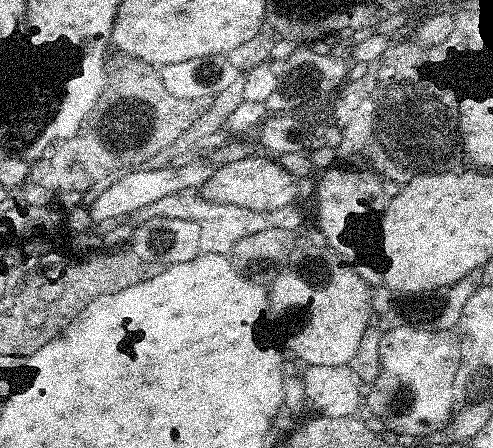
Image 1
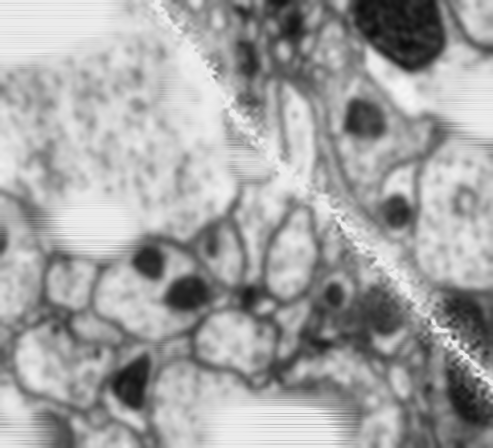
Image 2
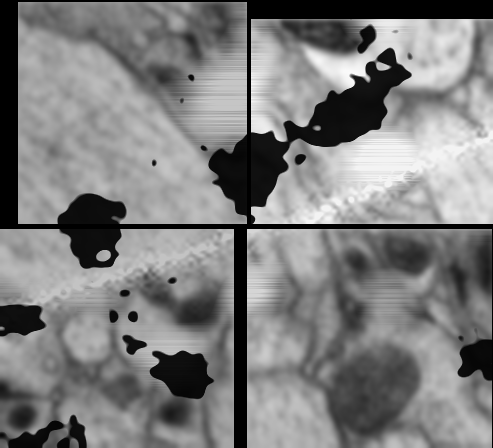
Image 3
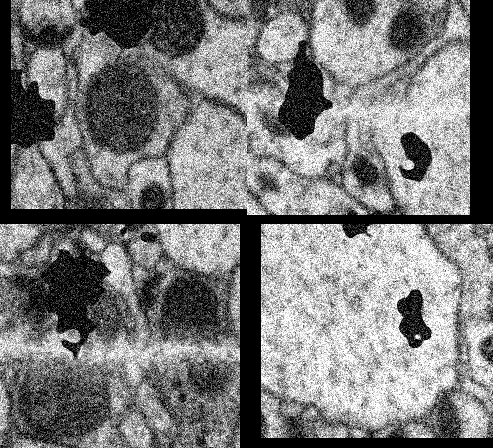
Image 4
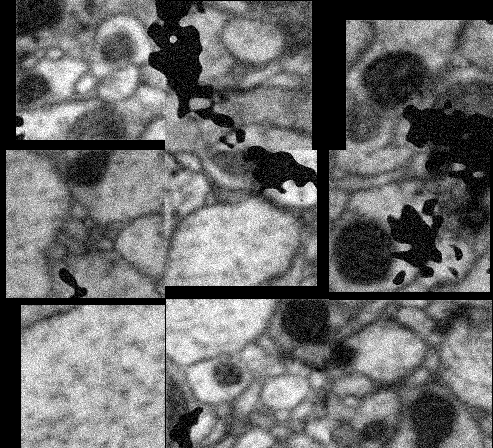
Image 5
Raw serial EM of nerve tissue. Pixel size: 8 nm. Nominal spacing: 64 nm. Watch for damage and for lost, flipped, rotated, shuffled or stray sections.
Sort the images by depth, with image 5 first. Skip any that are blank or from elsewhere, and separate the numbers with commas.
5, 4, 1, 2, 3

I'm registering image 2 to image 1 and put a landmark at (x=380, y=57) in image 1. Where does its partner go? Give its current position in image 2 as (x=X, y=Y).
(x=388, y=396)

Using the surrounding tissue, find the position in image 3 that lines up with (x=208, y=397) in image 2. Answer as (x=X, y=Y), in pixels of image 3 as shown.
(x=268, y=397)

